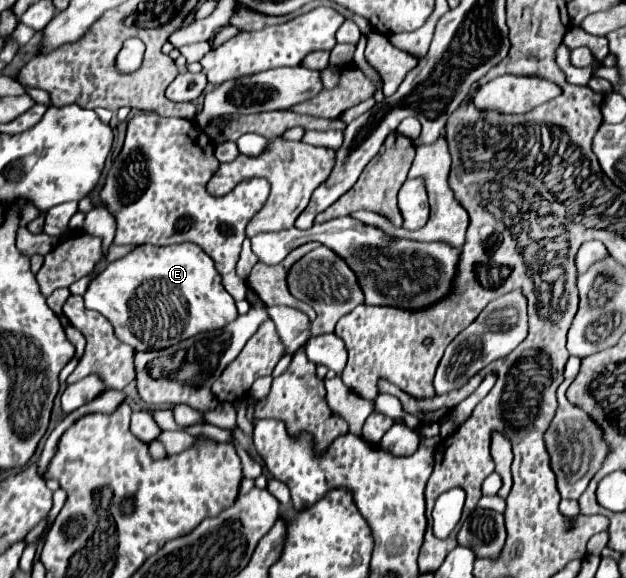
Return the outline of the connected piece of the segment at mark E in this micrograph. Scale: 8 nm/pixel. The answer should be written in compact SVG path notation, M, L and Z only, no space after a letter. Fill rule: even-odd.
M191 242L175 244L175 246L153 246L153 244L141 244L141 246L137 246L135 250L131 250L131 252L125 254L123 258L119 258L119 260L107 264L107 268L105 268L101 274L97 274L97 276L89 282L89 288L87 288L87 292L85 292L83 298L85 298L85 306L87 306L89 310L97 310L99 314L103 314L103 316L113 324L115 336L117 336L121 342L129 344L129 346L135 348L135 350L143 350L143 352L145 352L145 350L161 350L161 348L173 346L173 344L177 344L177 342L181 342L181 340L187 340L187 338L191 338L191 336L195 336L195 334L199 334L199 332L205 332L205 330L225 328L227 324L235 322L237 316L239 316L239 314L237 314L235 300L233 300L231 294L223 288L223 284L221 284L221 274L217 272L217 268L215 268L211 256L205 256L205 250L199 248L197 244L191 244Z

